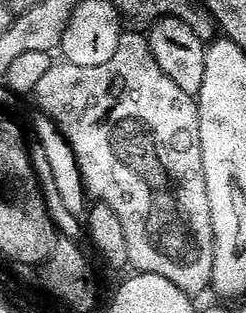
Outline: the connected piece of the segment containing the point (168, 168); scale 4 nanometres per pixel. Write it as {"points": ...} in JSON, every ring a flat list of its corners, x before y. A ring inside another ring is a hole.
{"points":[[140,31,121,32,118,47,110,59,104,63,94,63,94,67,80,67,78,63,60,59,52,64,42,74,34,94,35,108,40,110,54,121,70,145,77,160,77,169,81,173,84,192,93,202,101,201,106,207,114,210,118,220,122,222,122,231,126,231,126,251,128,252,128,265,138,273,153,273,162,275,162,279,170,279,174,287,178,287,189,295,197,295,203,289,207,290,212,284,212,268,214,267,214,235,210,223,210,199,206,195,206,175,202,171,202,143,198,135,198,107,196,97,185,93,170,79,166,72,158,67,154,55,148,46,147,36]]}

